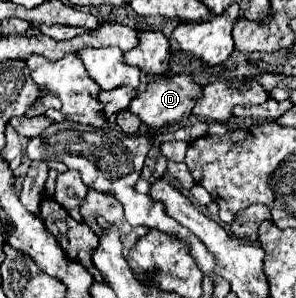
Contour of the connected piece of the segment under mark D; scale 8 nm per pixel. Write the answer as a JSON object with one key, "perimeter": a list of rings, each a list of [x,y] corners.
{"perimeter":[[[183,70],[183,72],[175,74],[173,78],[157,78],[157,80],[151,80],[147,84],[147,90],[141,92],[129,104],[129,110],[133,114],[137,114],[145,126],[149,126],[153,132],[157,132],[157,130],[175,126],[177,122],[187,122],[197,96],[201,96],[201,86],[193,80],[193,76],[189,72]]]}

